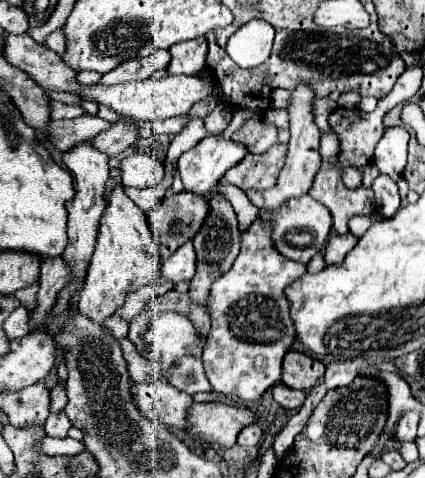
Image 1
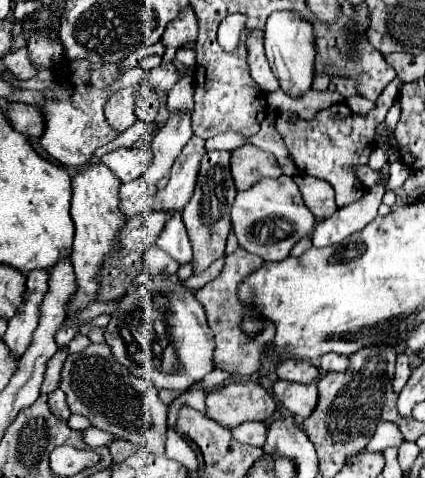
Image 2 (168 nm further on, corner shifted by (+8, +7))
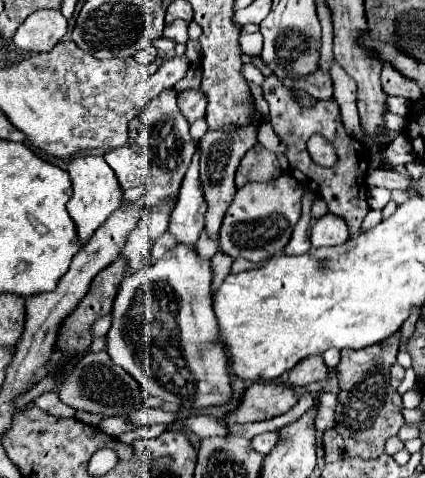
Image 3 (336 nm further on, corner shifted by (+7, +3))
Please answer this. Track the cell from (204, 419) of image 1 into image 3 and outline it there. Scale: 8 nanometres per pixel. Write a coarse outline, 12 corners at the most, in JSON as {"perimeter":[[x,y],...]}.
{"perimeter":[[253,383],[227,423],[287,413],[297,395],[283,385]]}

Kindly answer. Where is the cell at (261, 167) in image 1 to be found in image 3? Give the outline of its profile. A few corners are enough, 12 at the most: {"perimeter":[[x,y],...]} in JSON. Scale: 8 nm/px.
{"perimeter":[[259,145],[241,159],[235,185],[281,175],[275,153]]}

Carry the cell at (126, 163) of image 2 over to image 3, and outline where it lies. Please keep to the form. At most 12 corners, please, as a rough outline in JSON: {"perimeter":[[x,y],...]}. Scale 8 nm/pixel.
{"perimeter":[[131,147],[107,151],[105,161],[123,189],[149,179],[149,159]]}

